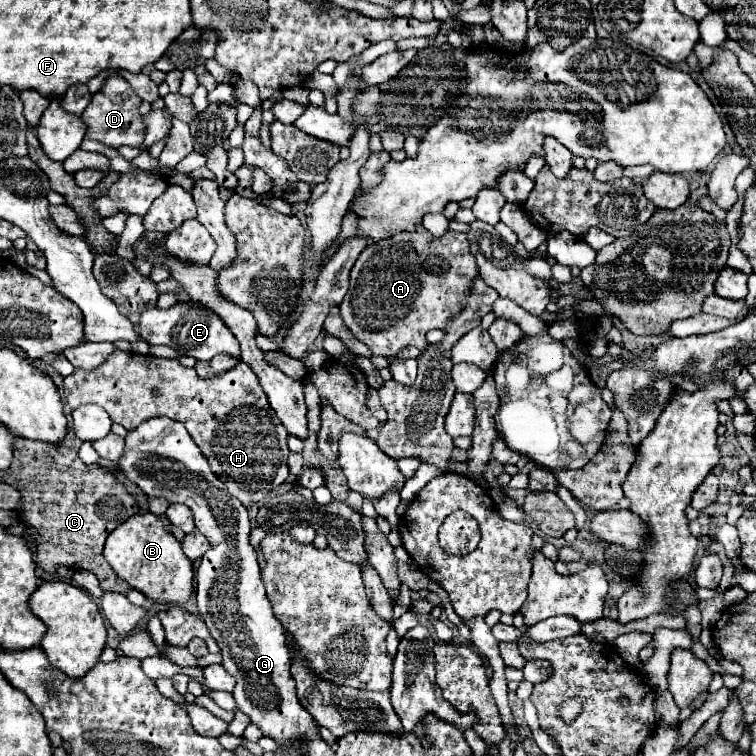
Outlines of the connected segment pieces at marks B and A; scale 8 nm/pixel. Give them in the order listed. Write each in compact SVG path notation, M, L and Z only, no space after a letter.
M150 512L134 514L110 532L104 546L104 558L130 588L142 592L146 598L182 606L194 592L194 568L170 528L172 524L166 516L154 516Z
M418 226L414 232L394 234L392 238L366 246L352 266L350 290L340 304L342 320L350 328L350 332L376 356L392 358L406 346L426 350L426 332L432 328L444 328L448 320L462 310L462 302L468 296L476 270L476 258L472 256L468 238L462 232L450 230L444 236L436 238L424 226Z

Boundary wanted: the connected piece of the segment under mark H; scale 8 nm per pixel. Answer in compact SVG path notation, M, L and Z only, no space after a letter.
M112 352L104 364L98 368L86 372L86 370L74 370L68 378L64 378L64 394L70 404L70 408L78 408L82 404L98 404L102 406L112 422L122 424L126 430L134 430L138 424L142 424L148 418L154 416L172 416L172 420L178 420L186 426L192 440L198 444L198 448L204 452L212 472L224 480L228 492L236 496L244 506L250 506L254 502L260 502L274 486L280 486L288 478L288 432L278 420L276 412L270 408L266 394L262 392L262 386L258 382L258 376L254 370L240 362L232 370L214 376L214 378L200 378L194 368L182 366L178 360L164 360L154 358L150 354L142 356L136 352Z

